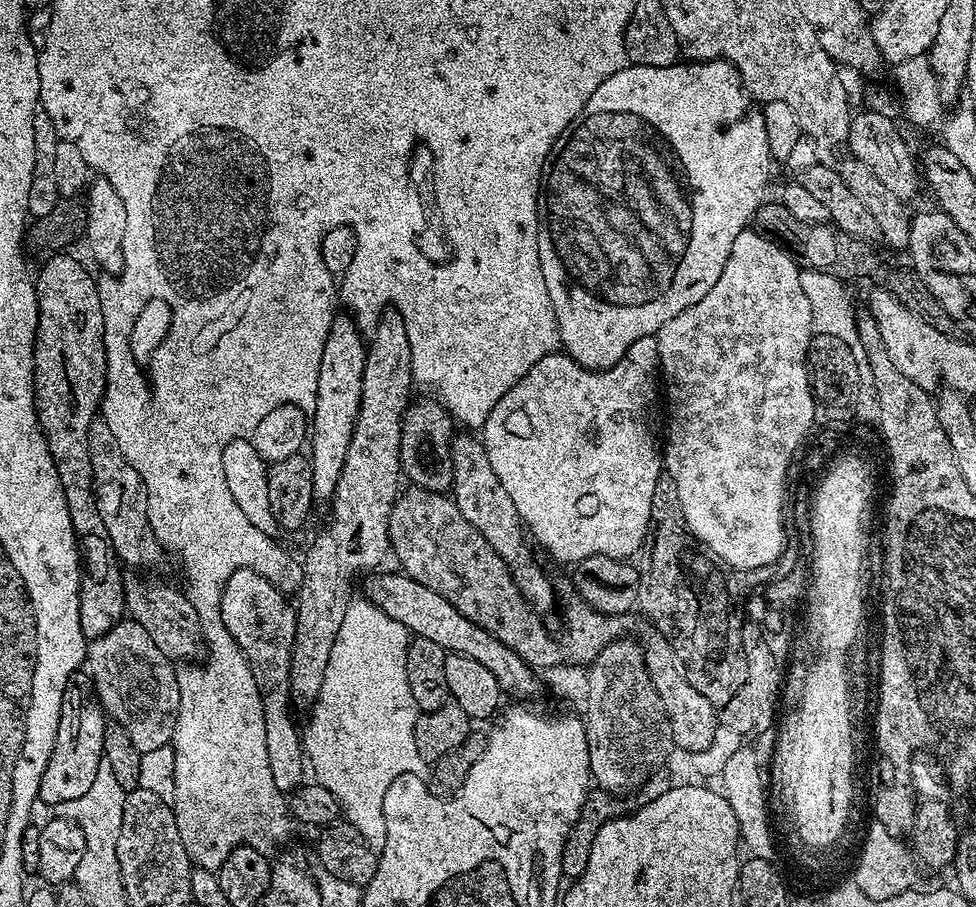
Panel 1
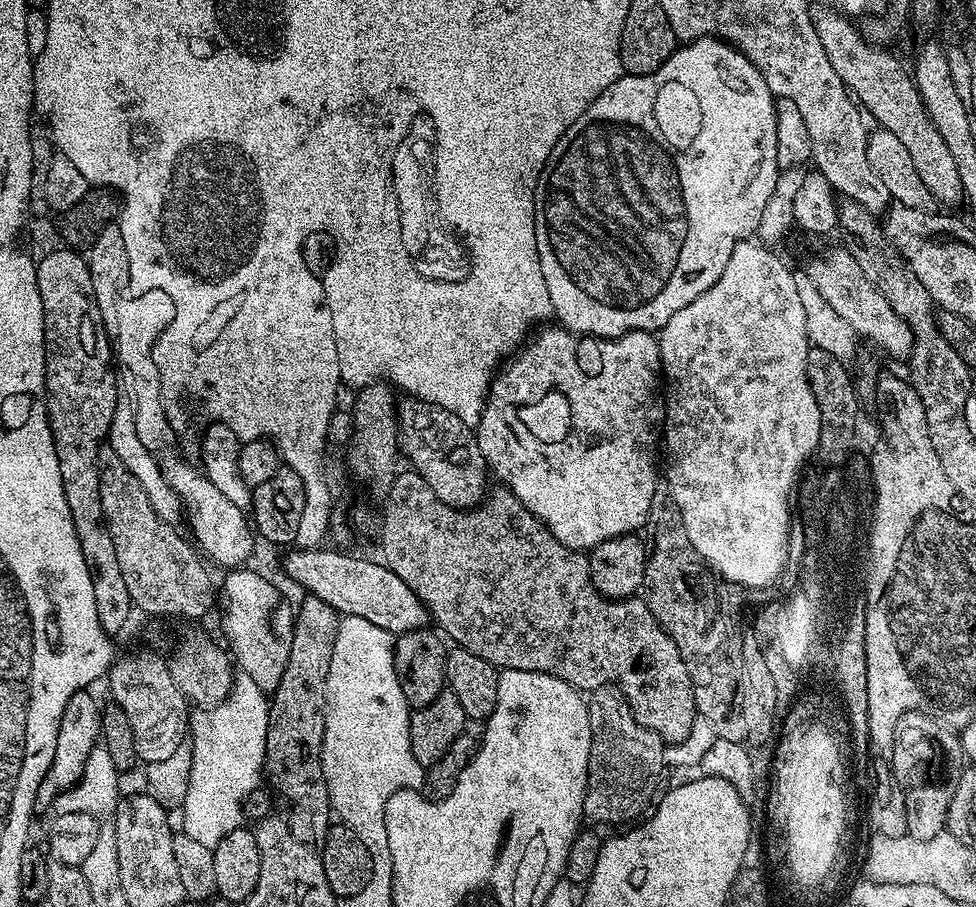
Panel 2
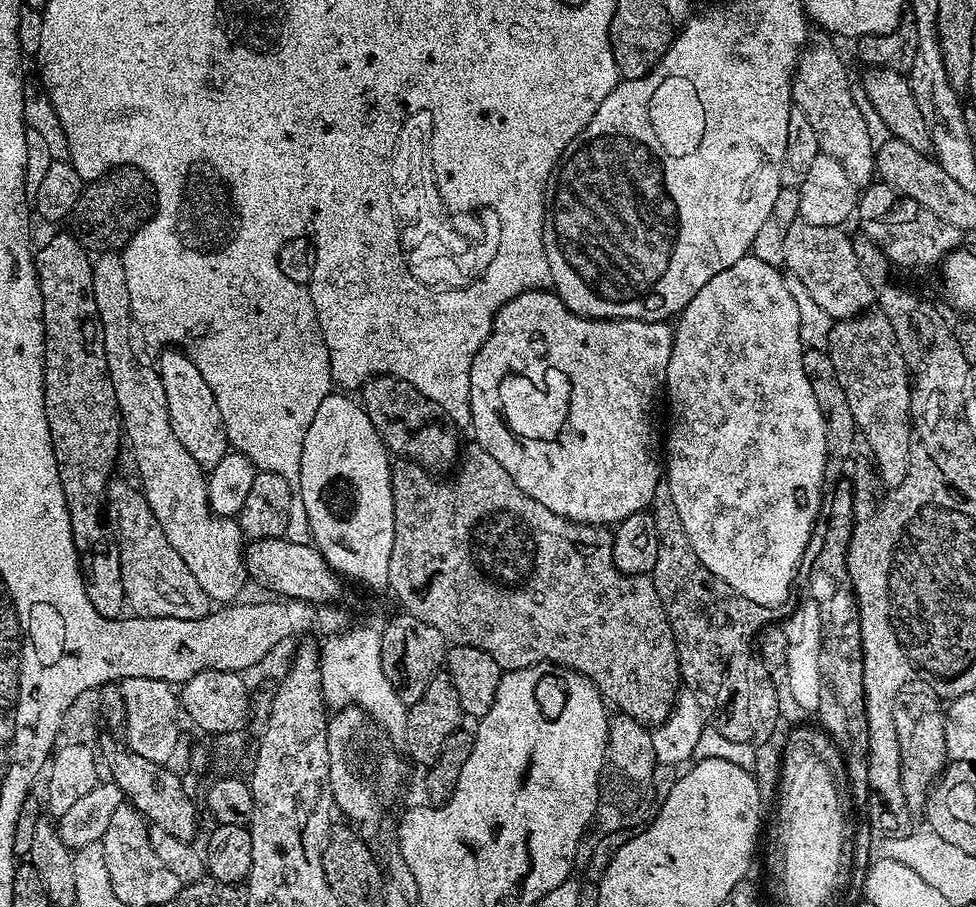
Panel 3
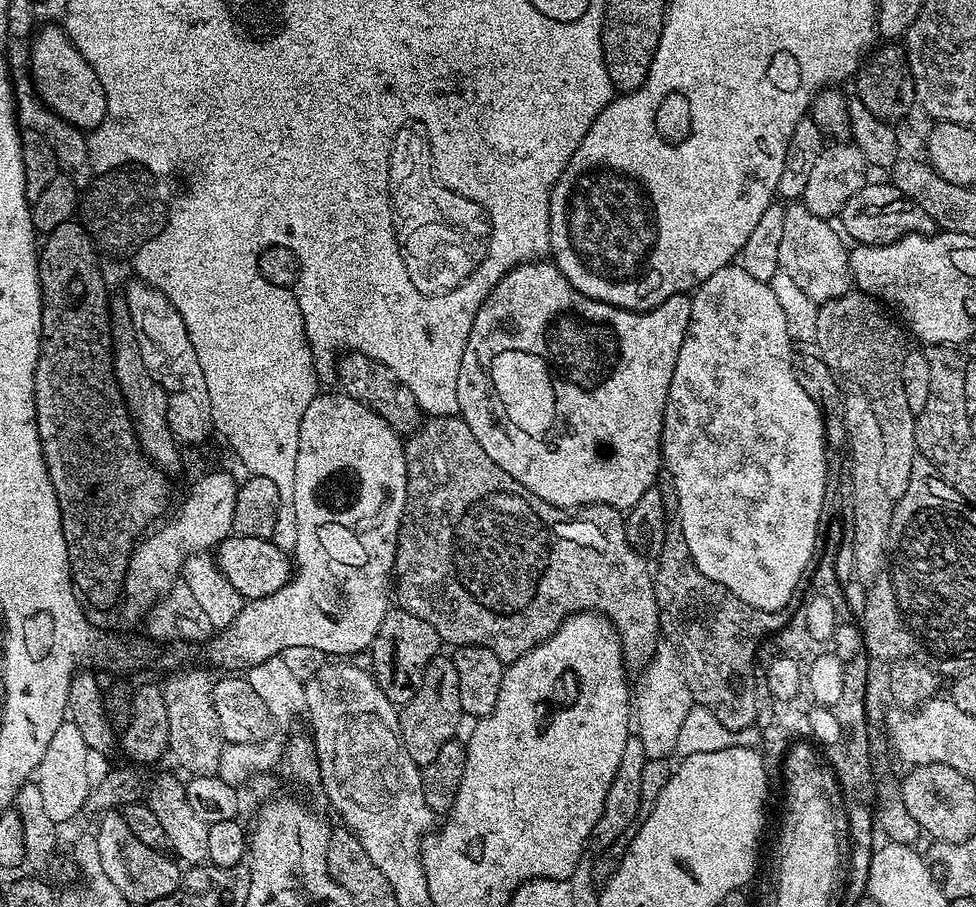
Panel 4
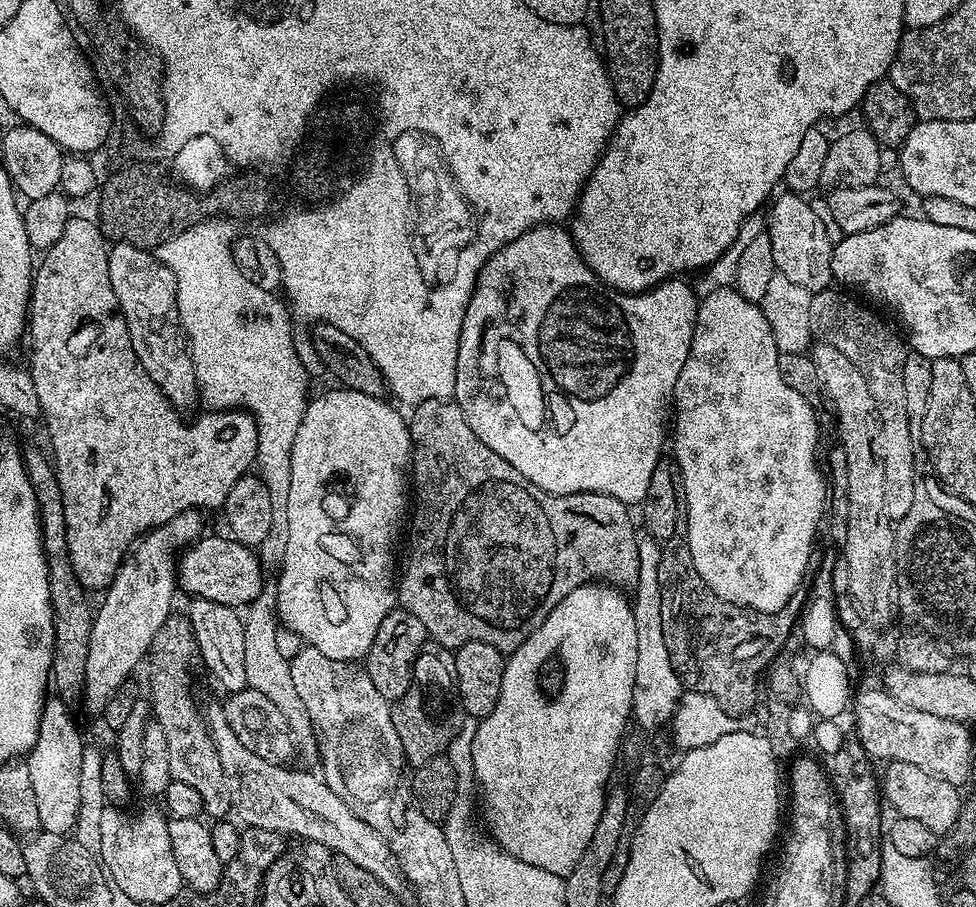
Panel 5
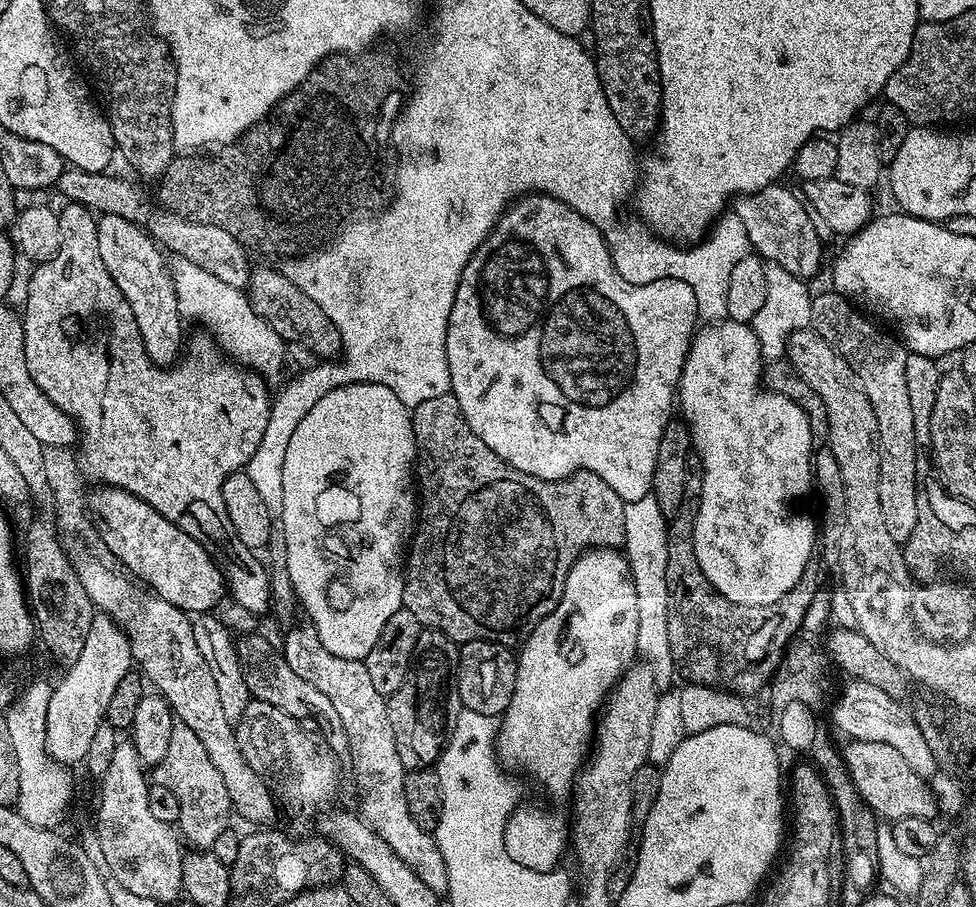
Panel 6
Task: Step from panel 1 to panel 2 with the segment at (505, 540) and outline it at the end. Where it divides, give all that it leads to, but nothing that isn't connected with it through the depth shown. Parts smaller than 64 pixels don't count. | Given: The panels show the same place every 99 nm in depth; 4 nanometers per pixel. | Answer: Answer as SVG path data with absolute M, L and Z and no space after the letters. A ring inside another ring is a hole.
M404 398L396 405L396 421L400 431L399 451L409 460L411 467L434 490L436 497L443 504L449 504L455 508L475 508L483 501L489 491L490 469L484 461L482 450L478 446L478 438L475 431L462 422L462 418L454 418L450 410L442 410L442 406L434 406L431 403L418 402L416 399Z

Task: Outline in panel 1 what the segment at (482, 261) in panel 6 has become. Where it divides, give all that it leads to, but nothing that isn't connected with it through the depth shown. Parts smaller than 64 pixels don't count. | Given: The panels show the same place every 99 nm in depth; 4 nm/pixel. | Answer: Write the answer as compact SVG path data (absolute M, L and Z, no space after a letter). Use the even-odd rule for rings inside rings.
M643 336L626 350L626 354L614 366L593 370L584 368L571 356L563 351L557 350L542 358L542 362L534 362L530 370L490 410L490 418L486 418L482 429L482 443L486 450L486 458L490 458L490 466L494 469L494 474L498 474L498 482L502 482L502 487L506 489L506 494L510 494L510 499L514 502L514 510L518 510L520 520L524 523L527 535L533 541L536 540L553 556L556 560L561 560L567 566L575 566L580 560L585 560L591 556L605 556L615 560L628 560L636 551L645 547L650 536L650 525L652 519L652 503L654 502L654 486L658 482L662 471L662 448L652 437L652 432L648 429L648 407L658 396L658 373L660 372L660 355L658 354L658 342L655 336Z

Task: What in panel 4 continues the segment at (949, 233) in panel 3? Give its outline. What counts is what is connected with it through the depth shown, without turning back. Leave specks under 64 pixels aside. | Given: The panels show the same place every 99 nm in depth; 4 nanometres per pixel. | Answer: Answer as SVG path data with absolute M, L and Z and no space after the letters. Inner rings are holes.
M888 182L865 183L864 187L858 190L858 194L854 194L854 198L850 198L850 202L846 202L846 206L840 211L838 224L843 235L856 244L889 244L901 236L907 236L909 232L932 234L937 231L930 214L926 214L926 210L922 210Z

